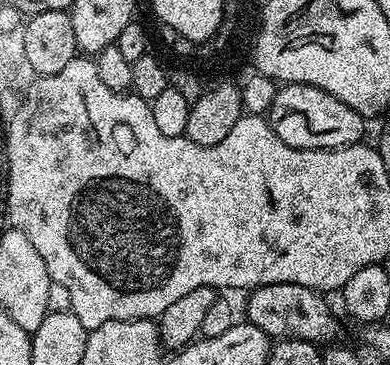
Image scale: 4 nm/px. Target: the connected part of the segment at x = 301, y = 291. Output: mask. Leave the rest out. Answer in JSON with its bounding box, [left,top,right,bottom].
[247,283,340,345]

